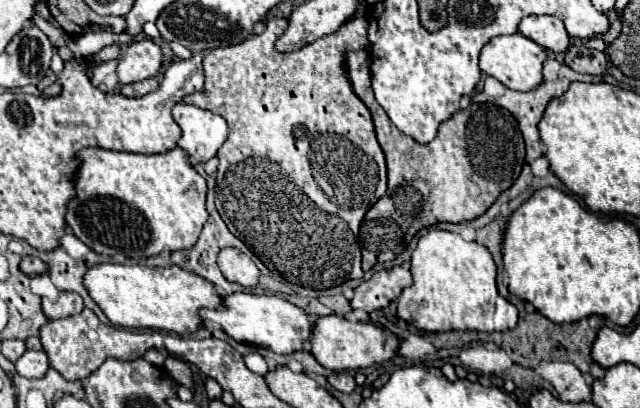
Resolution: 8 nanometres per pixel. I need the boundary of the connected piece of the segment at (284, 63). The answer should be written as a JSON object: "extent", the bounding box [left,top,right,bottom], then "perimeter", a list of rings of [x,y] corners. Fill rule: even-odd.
{"extent":[183,17,387,289],"perimeter":[[[275,17],[267,23],[267,29],[257,35],[251,37],[239,45],[231,45],[231,47],[219,47],[219,49],[211,49],[205,51],[203,57],[203,70],[205,76],[204,89],[199,93],[187,95],[183,101],[215,111],[221,117],[225,117],[227,125],[229,125],[229,137],[225,141],[225,145],[221,145],[219,149],[219,171],[217,171],[217,209],[223,217],[223,221],[227,223],[229,231],[239,237],[255,257],[259,257],[263,261],[265,267],[269,267],[271,271],[277,271],[281,277],[285,277],[289,283],[295,285],[303,285],[303,287],[311,287],[311,289],[329,289],[335,285],[341,285],[349,279],[361,279],[363,277],[363,269],[361,269],[361,249],[357,243],[357,233],[359,233],[359,225],[365,217],[365,213],[385,195],[387,191],[387,167],[385,167],[385,155],[383,149],[375,137],[375,127],[373,127],[373,119],[371,119],[371,111],[365,107],[365,103],[355,95],[353,85],[347,77],[347,51],[363,50],[369,51],[371,43],[367,39],[368,21],[365,17],[350,20],[337,33],[326,35],[305,47],[301,47],[299,51],[293,53],[281,53],[275,49],[275,41],[285,33],[285,29],[289,27],[289,21],[283,17]],[[335,215],[345,221],[345,223],[337,223]]]}

